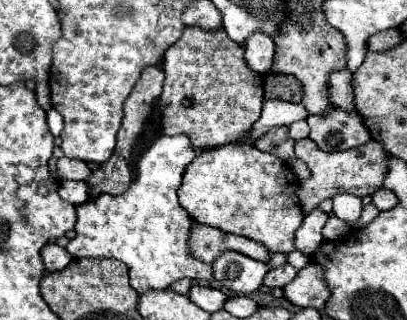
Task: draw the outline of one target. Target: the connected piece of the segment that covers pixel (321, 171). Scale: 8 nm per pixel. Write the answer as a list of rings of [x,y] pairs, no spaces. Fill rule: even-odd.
[[[308,138],[296,142],[296,156],[300,156],[300,160],[304,160],[312,172],[312,176],[304,180],[296,192],[304,214],[310,214],[322,200],[334,198],[336,194],[346,192],[346,194],[354,194],[360,198],[372,196],[378,188],[382,188],[384,174],[386,174],[386,158],[388,158],[384,148],[380,148],[380,142],[376,140],[370,140],[354,150],[328,154],[328,152],[318,150],[318,146],[314,146],[314,142],[310,142]]]

